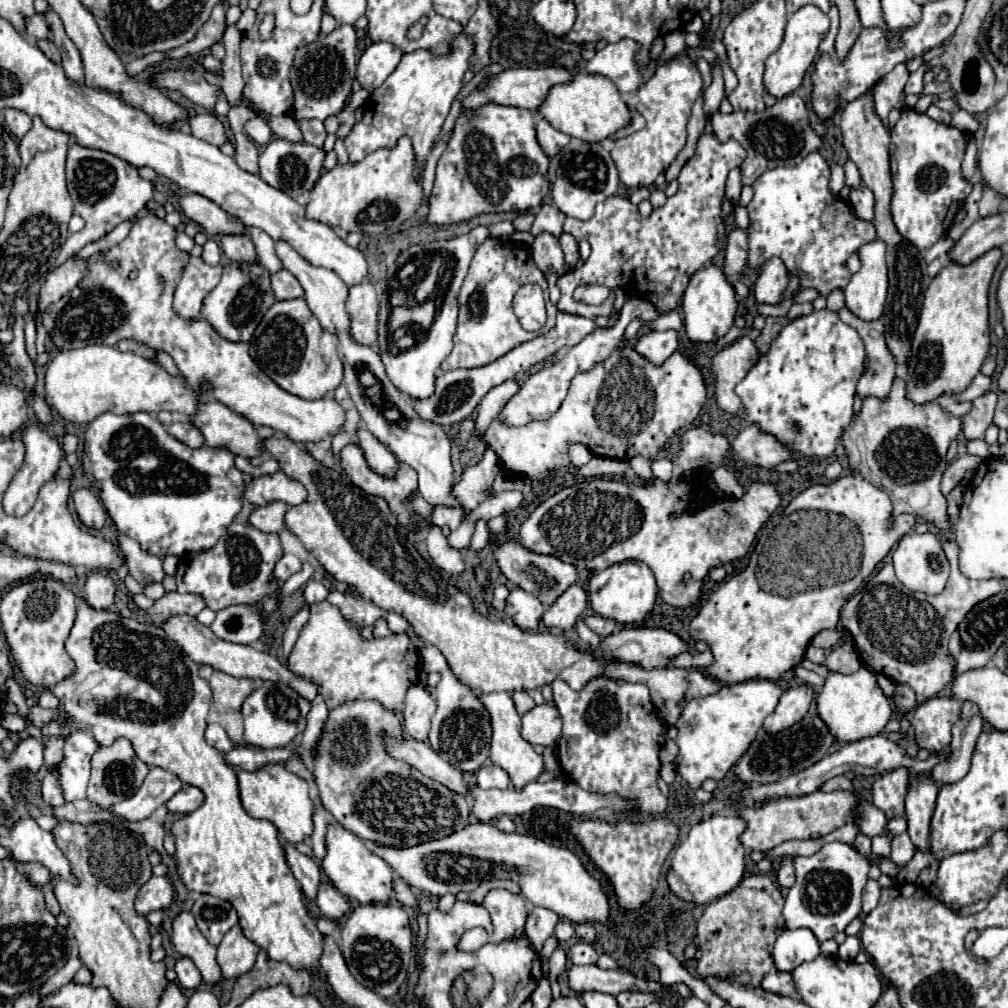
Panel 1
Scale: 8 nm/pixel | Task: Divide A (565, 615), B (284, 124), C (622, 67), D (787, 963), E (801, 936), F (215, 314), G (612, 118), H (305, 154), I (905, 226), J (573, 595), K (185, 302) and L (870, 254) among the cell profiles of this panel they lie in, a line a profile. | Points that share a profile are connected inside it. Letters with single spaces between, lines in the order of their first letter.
A J
B
C
D E
F
G
H
I
K
L

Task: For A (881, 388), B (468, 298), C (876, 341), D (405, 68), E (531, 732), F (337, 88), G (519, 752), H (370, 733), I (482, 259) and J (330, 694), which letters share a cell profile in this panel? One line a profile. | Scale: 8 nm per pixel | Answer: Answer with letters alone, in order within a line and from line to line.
A C
B I
D
E
F
G
H
J

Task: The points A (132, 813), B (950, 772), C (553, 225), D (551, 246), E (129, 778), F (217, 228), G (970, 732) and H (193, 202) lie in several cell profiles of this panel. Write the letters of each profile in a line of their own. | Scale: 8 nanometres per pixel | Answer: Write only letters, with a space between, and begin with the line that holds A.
A
B G
C
D
E
F H

